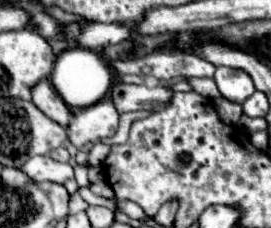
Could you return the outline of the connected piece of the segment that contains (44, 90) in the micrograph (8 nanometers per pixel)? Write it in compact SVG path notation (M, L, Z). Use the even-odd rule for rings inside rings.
M40 80L34 88L32 88L32 102L54 122L66 126L70 120L70 108L66 108L66 104L62 104L62 98L54 92L54 86L50 84L50 80Z

